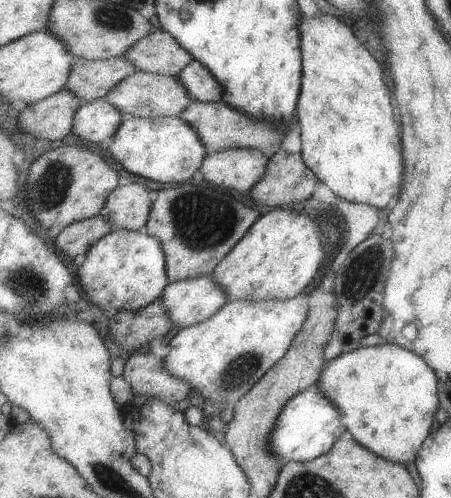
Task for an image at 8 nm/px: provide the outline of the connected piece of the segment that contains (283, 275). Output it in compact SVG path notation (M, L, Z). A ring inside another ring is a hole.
M277 207L259 217L239 244L223 258L213 272L230 301L287 300L295 298L315 280L331 252L323 239L321 224L305 214Z

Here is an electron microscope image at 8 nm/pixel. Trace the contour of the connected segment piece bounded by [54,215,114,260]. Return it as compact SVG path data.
M101 215L80 220L65 227L55 238L54 244L59 252L68 260L79 254L86 255L103 237L114 228Z

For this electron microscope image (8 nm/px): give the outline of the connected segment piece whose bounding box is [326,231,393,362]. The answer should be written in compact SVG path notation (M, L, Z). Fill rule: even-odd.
M376 231L349 254L347 262L334 273L335 296L338 297L339 314L335 332L326 348L327 362L335 360L339 355L357 350L361 347L361 340L369 334L377 334L385 322L383 310L385 286L393 266L393 240Z

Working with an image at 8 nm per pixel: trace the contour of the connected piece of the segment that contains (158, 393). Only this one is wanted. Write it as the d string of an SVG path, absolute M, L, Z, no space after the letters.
M137 352L125 362L122 377L130 384L135 396L149 396L175 404L191 394L191 384L167 372L165 359L153 352Z

